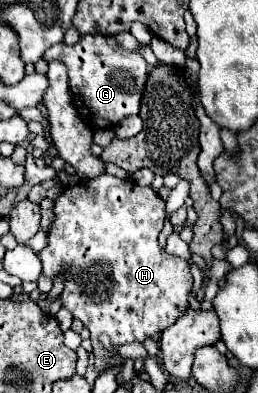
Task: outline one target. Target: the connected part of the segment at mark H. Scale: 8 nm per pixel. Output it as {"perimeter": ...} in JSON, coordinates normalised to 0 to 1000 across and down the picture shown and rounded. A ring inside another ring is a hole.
{"perimeter":[[[403,440],[364,455],[310,461],[302,471],[256,476],[209,511],[209,547],[217,557],[186,588],[186,623],[147,644],[171,700],[186,710],[233,705],[248,715],[233,766],[279,796],[279,807],[310,812],[349,842],[364,939],[395,949],[473,934],[473,903],[457,903],[457,893],[426,898],[403,888],[380,863],[388,852],[419,852],[442,883],[558,868],[659,832],[729,781],[729,746],[744,740],[736,674],[721,659],[651,649],[643,634],[612,623],[612,598],[643,562],[636,511],[581,476],[543,476],[519,461],[481,461]],[[411,674],[434,684],[434,705],[419,700],[426,725],[411,720]]]}

